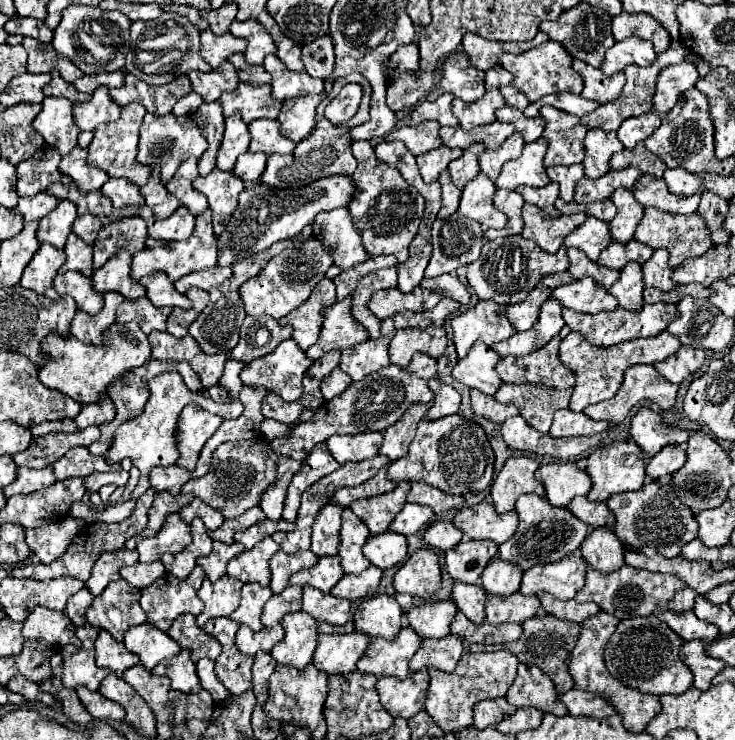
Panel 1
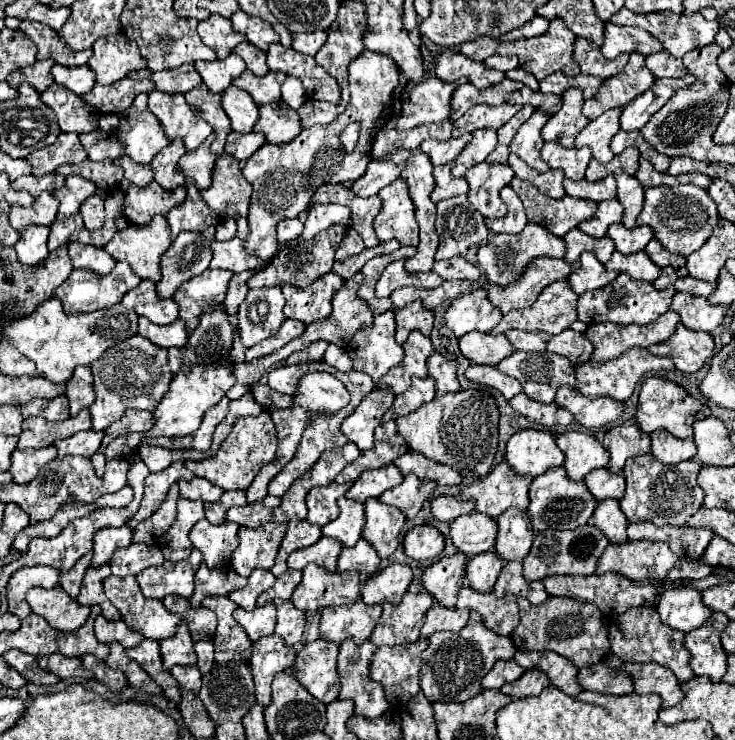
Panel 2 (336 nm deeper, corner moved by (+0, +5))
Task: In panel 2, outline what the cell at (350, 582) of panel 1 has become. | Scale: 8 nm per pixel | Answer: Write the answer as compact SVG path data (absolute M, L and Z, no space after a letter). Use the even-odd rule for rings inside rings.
M360 539L354 547L344 547L338 557L338 571L340 573L354 569L360 575L368 577L378 567L380 567L380 557L366 539Z

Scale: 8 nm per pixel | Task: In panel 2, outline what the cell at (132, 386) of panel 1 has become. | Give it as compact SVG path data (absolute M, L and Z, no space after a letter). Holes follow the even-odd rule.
M134 335L102 353L100 359L96 359L92 369L92 385L96 399L88 407L92 415L92 429L104 431L110 423L118 421L122 417L122 411L126 409L148 409L154 411L164 393L168 391L168 385L172 381L172 373L168 369L168 353L162 347L156 347L150 339L142 335Z

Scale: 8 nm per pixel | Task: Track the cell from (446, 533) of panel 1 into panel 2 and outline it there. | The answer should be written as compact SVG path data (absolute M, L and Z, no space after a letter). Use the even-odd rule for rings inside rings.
M438 495L436 499L432 499L432 515L438 521L452 523L456 517L472 511L474 511L472 499L458 499L454 495Z

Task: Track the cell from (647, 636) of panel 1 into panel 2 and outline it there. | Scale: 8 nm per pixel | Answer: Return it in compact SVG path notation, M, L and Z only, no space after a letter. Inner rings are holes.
M632 607L630 611L618 615L610 623L610 647L612 653L628 663L660 663L674 671L680 681L694 677L690 669L690 651L684 647L684 633L666 627L660 621L656 607Z

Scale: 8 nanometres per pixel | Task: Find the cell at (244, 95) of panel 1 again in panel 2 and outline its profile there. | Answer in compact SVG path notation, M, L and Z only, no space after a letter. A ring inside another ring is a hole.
M246 69L238 79L234 79L234 85L248 91L254 97L256 105L264 105L280 99L280 85L284 83L284 79L286 79L286 73L270 71L268 75L258 77Z

